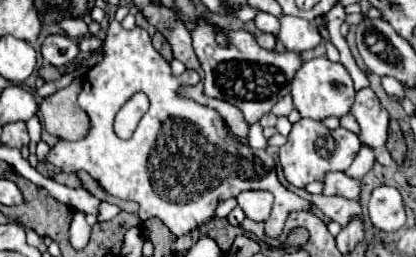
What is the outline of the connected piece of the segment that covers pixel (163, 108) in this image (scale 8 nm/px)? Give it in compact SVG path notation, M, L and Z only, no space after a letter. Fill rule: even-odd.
M111 21L109 31L107 31L107 39L103 43L103 59L101 59L101 63L91 67L87 71L87 75L83 77L83 91L77 101L79 107L87 111L87 115L91 117L91 131L87 137L73 141L73 143L59 139L55 143L55 147L51 147L47 161L65 173L87 171L95 181L99 181L99 185L107 193L111 193L119 199L137 201L139 203L139 217L143 221L149 217L157 217L175 235L185 235L185 233L197 229L199 225L207 223L209 219L213 219L215 209L221 201L225 201L229 197L237 197L241 191L247 191L247 189L263 189L263 191L269 191L275 195L275 221L269 221L267 237L271 237L271 239L279 237L287 215L293 211L309 211L311 203L279 183L277 171L275 171L275 161L267 153L267 149L251 149L247 143L239 141L237 137L233 137L227 131L223 117L215 109L199 105L193 99L183 99L179 95L179 87L197 85L197 83L199 83L197 71L185 71L181 77L171 75L169 63L153 49L151 37L145 29L135 27L131 31L125 31L119 21ZM135 91L143 91L151 99L151 107L143 115L143 119L139 121L133 137L123 141L113 131L113 117Z

